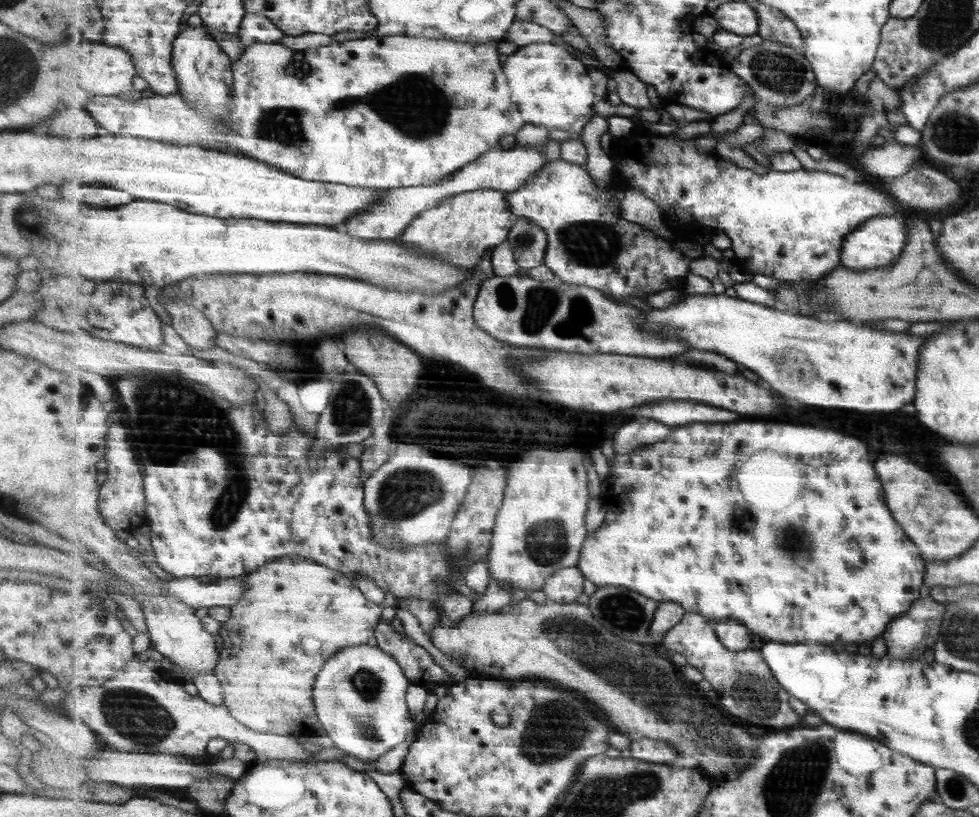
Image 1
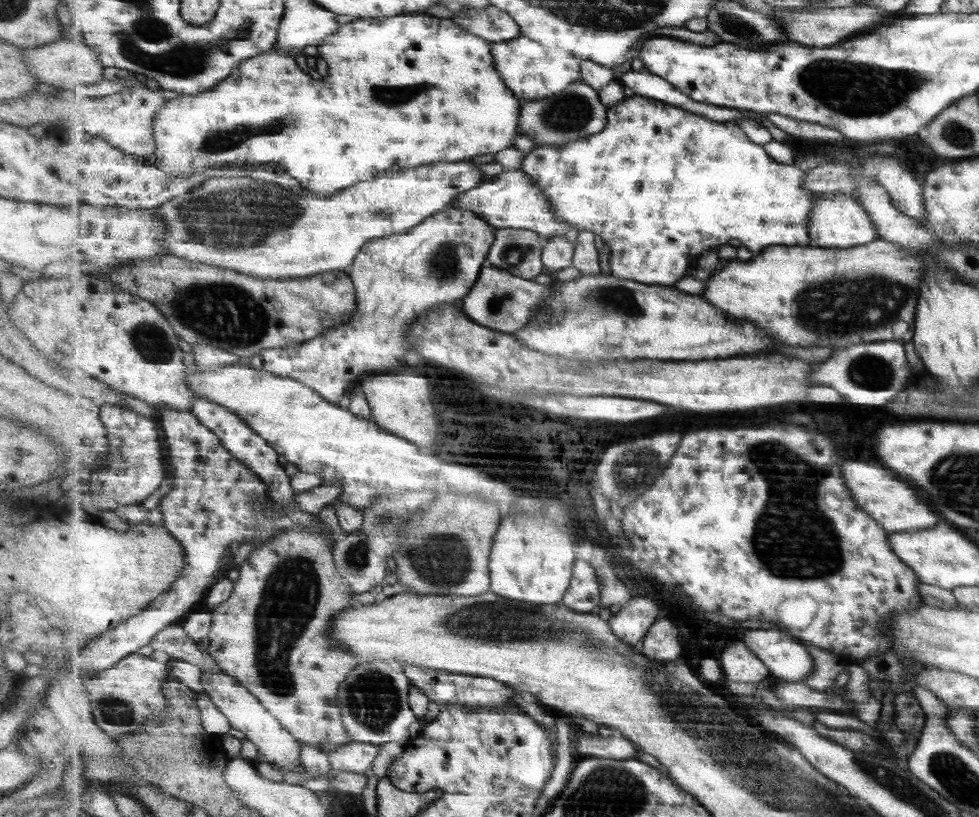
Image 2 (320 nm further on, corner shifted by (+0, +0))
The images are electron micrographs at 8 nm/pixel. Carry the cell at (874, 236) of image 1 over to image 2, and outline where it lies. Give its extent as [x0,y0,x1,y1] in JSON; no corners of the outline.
[810,193,877,248]

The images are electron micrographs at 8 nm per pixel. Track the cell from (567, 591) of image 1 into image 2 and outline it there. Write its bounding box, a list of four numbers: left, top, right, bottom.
[564,559,602,613]

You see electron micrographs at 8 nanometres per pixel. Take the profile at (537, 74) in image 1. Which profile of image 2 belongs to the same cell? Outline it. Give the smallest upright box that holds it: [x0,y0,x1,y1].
[491,36,582,101]

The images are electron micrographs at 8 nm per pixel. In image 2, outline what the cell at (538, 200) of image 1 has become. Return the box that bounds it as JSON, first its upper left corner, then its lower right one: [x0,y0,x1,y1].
[452,169,578,242]

